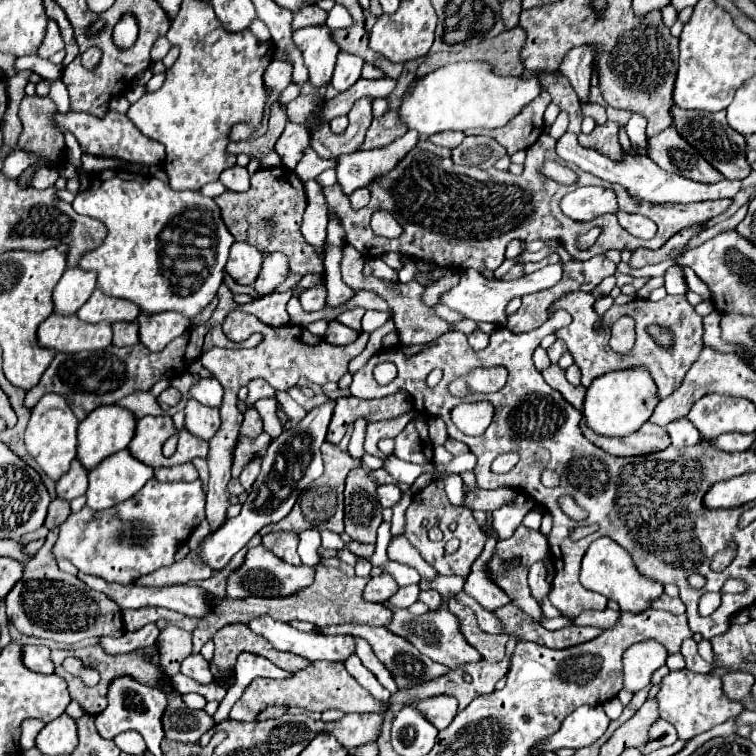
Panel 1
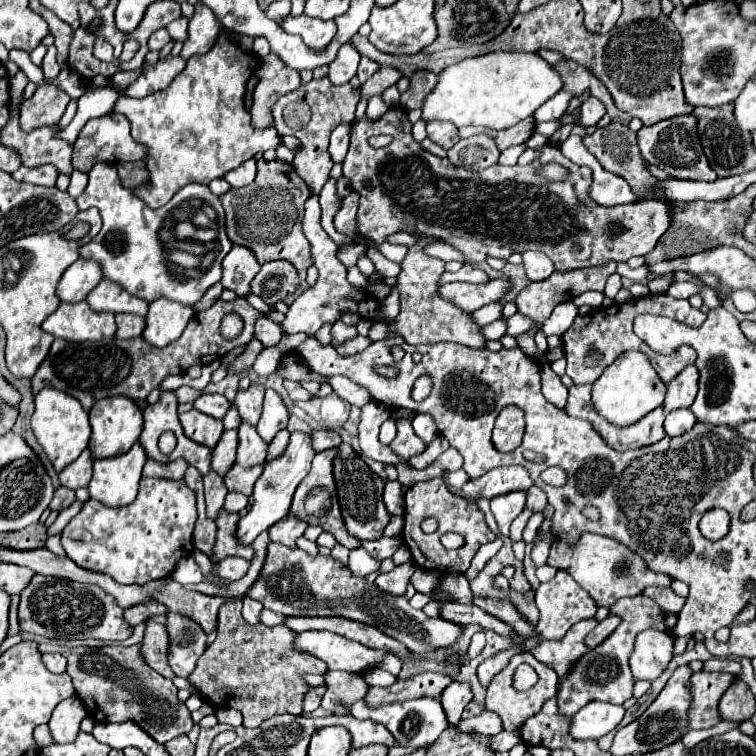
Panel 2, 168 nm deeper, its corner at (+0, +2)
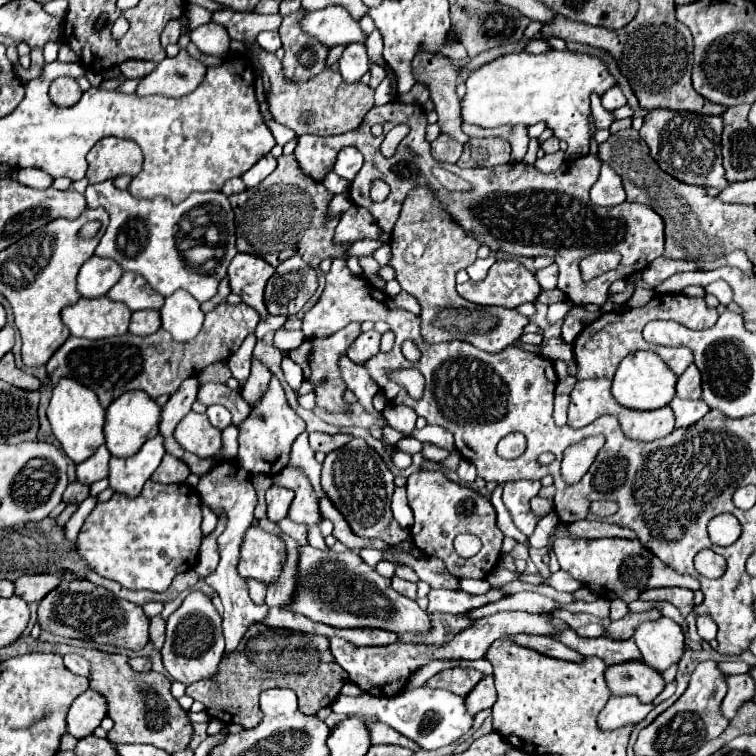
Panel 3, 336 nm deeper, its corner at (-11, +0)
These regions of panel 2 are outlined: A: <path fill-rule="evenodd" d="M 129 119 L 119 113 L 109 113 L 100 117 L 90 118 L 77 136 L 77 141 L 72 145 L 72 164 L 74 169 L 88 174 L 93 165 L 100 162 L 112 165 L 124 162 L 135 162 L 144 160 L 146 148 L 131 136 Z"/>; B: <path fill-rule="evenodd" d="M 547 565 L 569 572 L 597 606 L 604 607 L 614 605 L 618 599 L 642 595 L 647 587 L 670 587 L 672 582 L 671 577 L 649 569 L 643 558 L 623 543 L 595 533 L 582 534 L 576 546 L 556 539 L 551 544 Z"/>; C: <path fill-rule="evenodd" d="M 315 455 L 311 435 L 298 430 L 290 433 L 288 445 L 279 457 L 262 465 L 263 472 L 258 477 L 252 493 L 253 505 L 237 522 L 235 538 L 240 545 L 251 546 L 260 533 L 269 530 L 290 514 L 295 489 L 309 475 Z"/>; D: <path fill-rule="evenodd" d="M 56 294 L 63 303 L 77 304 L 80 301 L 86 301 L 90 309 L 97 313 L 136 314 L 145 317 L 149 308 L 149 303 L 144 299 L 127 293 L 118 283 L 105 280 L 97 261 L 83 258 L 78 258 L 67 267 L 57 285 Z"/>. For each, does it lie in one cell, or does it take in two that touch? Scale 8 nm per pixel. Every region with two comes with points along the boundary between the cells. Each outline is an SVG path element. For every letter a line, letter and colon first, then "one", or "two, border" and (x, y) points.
A: one
B: one
C: one
D: two, border (104, 278), (86, 295), (86, 300)

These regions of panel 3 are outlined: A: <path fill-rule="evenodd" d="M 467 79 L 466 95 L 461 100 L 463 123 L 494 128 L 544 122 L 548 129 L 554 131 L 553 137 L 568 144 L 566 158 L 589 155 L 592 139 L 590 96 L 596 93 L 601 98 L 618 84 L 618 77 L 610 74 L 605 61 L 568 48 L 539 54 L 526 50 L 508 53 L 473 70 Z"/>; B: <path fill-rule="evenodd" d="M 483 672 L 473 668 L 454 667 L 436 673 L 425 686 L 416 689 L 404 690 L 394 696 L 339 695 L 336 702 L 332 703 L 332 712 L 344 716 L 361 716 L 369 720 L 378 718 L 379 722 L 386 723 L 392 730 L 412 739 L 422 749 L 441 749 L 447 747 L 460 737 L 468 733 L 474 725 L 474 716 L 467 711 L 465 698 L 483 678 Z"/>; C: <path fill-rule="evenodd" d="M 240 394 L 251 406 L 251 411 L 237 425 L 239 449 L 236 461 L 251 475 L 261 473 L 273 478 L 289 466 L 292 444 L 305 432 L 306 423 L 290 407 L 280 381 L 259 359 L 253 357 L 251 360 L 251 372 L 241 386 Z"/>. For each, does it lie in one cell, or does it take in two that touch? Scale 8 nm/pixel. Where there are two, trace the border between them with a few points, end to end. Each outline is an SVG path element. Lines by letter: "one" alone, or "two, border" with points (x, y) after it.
A: one
B: two, border (425, 686), (441, 687), (455, 694), (460, 694), (464, 698)
C: two, border (272, 375), (267, 382), (265, 391), (257, 401), (250, 405)

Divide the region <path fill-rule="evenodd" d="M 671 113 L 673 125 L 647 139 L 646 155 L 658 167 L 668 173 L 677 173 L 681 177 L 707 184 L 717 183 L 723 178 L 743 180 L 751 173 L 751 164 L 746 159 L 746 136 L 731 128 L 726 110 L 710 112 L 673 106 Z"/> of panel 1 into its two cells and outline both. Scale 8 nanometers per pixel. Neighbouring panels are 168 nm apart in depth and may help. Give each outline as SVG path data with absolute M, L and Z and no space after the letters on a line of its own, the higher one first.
M673 106L671 113L673 126L676 127L677 132L704 157L707 163L710 163L718 173L722 173L724 178L743 180L751 173L751 164L746 159L748 150L746 136L731 128L727 121L726 110L710 112L686 110Z
M673 125L647 139L646 155L668 173L677 173L693 181L713 184L724 178L687 143Z

